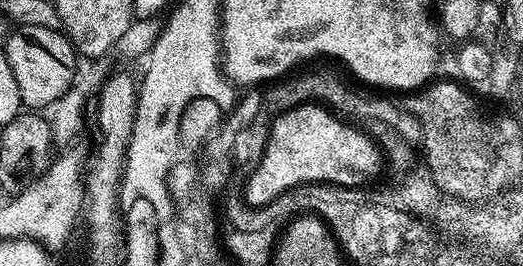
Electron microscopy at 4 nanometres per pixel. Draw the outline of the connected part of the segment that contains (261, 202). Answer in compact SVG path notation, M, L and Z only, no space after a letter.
M307 103L303 105L297 105L293 109L289 109L288 112L280 114L276 117L274 123L271 126L271 132L267 135L267 149L264 150L264 157L261 158L260 165L257 166L252 176L248 180L246 198L252 205L266 206L274 202L278 196L283 193L290 193L292 190L299 190L303 183L307 184L335 184L339 188L358 189L360 186L366 185L366 180L371 176L371 155L374 154L377 144L367 132L360 130L358 127L352 126L350 123L344 122L339 116L335 115L332 111L329 111L324 105L320 103Z

